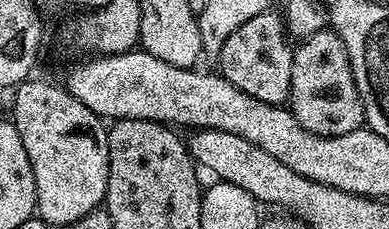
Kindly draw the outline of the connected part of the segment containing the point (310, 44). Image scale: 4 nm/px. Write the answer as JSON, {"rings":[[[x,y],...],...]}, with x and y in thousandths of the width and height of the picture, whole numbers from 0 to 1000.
{"rings":[[[846,122],[820,131],[756,214],[740,472],[771,555],[815,598],[884,590],[933,541],[931,437],[920,428],[920,384],[900,306],[889,210],[869,148]]]}

